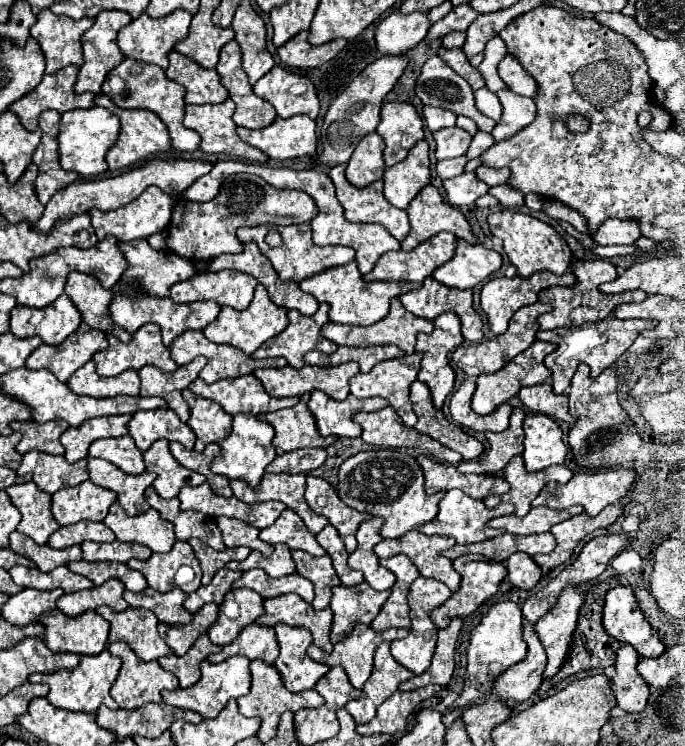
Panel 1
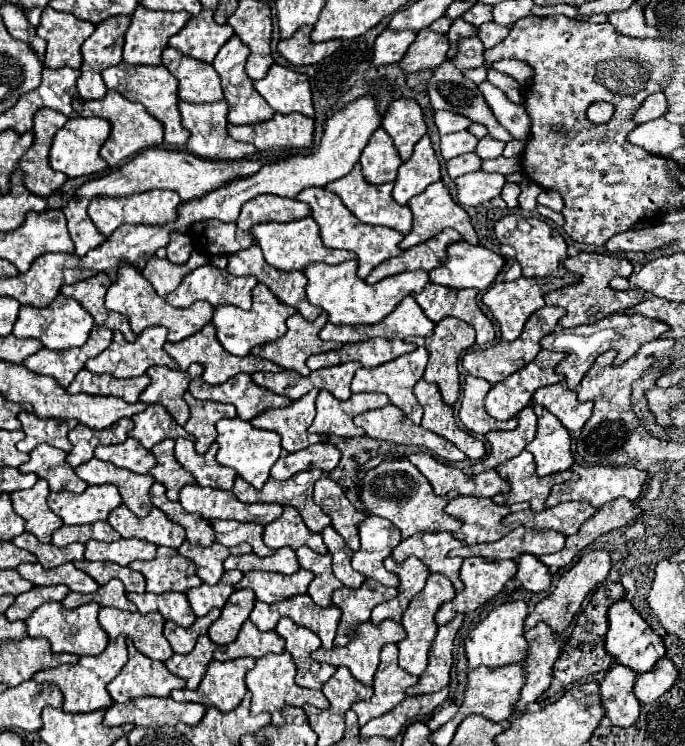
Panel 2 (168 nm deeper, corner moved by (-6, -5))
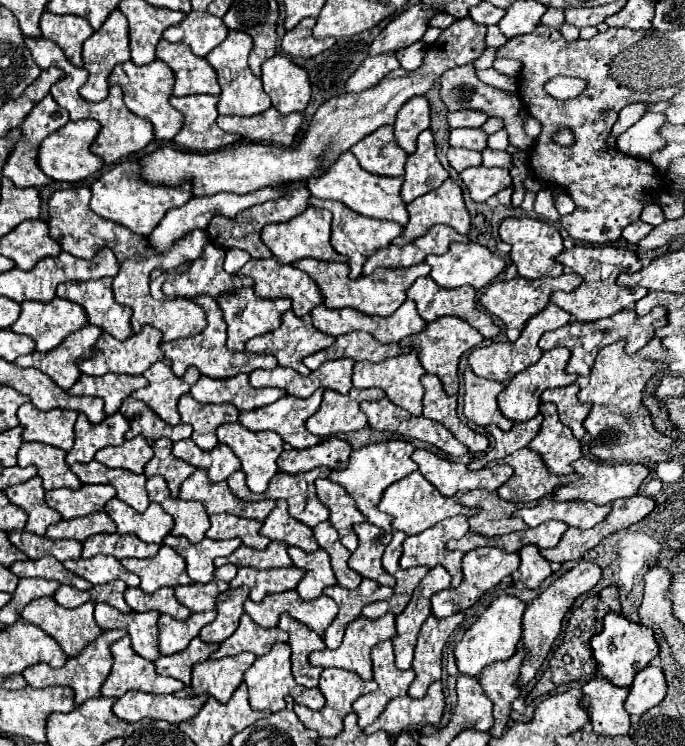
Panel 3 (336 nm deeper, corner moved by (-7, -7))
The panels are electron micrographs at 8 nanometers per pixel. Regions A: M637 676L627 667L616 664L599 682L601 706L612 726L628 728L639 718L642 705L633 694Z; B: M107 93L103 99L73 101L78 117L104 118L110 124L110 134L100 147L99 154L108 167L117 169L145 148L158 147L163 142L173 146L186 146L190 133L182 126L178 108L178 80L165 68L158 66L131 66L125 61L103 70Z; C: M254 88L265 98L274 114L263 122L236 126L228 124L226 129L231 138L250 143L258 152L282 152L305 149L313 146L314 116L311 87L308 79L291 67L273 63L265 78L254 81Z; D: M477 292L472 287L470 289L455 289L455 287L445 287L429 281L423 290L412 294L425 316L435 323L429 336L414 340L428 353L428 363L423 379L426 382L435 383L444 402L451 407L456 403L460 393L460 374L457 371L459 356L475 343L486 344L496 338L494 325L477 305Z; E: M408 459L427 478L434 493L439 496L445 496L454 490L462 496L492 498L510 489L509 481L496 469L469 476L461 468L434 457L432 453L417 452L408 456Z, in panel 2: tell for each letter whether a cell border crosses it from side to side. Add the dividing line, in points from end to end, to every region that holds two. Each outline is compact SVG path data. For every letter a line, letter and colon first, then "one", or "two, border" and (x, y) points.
A: one
B: two, border (108, 89), (114, 89), (131, 101), (139, 102), (162, 125), (164, 141)
C: two, border (274, 112), (297, 112), (312, 118)
D: two, border (435, 323), (446, 316), (458, 317), (472, 327), (476, 342)
E: one

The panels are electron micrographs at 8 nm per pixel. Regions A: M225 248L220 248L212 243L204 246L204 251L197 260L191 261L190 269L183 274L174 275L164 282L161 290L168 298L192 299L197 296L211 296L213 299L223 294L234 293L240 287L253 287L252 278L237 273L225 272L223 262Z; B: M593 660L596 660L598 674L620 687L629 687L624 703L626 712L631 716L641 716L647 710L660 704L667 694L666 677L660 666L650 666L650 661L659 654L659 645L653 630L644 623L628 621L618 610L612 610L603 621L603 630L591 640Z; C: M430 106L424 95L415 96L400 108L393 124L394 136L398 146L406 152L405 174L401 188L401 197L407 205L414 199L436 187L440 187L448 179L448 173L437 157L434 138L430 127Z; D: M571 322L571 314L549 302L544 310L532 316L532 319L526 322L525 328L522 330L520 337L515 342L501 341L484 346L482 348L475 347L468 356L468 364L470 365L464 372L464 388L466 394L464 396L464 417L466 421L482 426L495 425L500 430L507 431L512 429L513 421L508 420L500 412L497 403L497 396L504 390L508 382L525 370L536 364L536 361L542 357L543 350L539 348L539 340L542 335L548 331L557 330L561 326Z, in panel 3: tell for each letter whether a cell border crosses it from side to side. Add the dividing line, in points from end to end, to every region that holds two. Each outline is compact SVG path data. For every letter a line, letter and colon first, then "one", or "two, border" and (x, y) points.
A: one
B: two, border (649, 665), (646, 665), (633, 677), (629, 686)
C: two, border (428, 129), (424, 129), (417, 136), (416, 147), (408, 155)
D: two, border (469, 366), (477, 375), (486, 379), (500, 381), (504, 385)

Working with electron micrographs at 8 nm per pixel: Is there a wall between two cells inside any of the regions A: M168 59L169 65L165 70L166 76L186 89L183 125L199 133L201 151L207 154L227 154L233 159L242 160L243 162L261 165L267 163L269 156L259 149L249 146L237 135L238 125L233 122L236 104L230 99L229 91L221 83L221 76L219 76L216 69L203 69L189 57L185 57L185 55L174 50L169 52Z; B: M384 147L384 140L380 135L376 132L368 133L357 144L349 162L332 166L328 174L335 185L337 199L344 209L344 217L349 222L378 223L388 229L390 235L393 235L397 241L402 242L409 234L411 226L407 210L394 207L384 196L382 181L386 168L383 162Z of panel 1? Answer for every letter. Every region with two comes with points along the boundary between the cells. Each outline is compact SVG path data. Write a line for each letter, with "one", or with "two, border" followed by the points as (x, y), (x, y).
A: two, border (229, 99), (227, 98), (218, 104), (186, 104)
B: two, border (347, 164), (345, 167), (345, 177), (355, 186), (362, 187), (375, 180), (381, 180)

